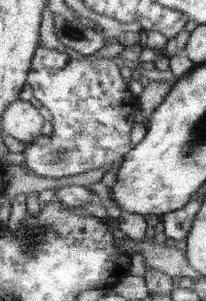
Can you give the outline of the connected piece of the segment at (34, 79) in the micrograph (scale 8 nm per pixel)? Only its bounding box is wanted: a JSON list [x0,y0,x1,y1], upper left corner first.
[22,46,141,178]

